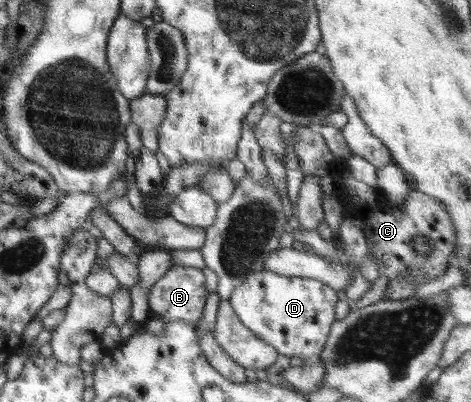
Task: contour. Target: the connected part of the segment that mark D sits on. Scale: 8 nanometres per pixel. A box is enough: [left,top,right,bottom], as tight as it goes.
[229,269,338,361]

